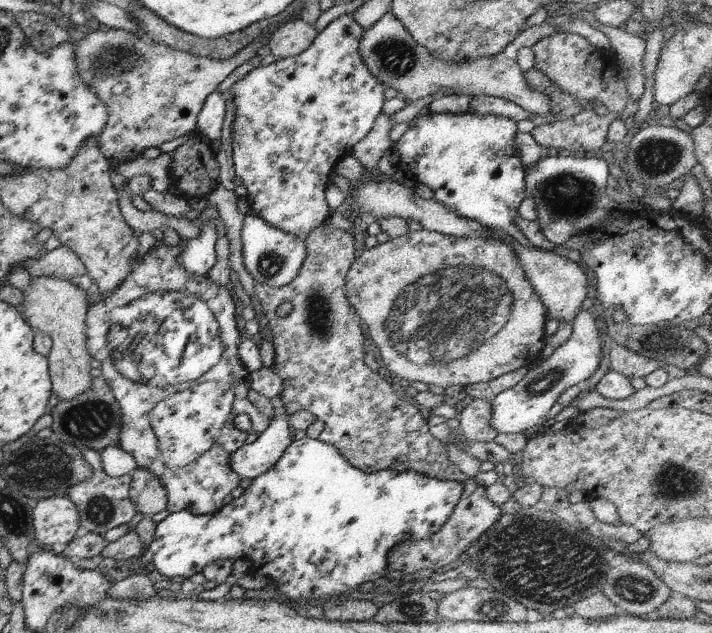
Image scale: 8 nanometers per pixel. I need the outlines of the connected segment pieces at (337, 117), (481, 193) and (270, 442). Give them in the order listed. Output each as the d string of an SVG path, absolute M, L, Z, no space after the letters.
M344 14L344 16L336 18L334 22L330 22L328 27L324 28L314 38L314 42L310 44L310 47L304 50L299 56L278 59L268 66L254 68L254 70L248 72L242 79L235 82L225 95L226 98L230 98L229 95L233 95L233 103L236 108L231 135L233 139L231 146L234 172L236 176L240 177L242 185L247 189L248 194L246 199L252 204L253 215L262 217L270 226L276 226L280 230L296 236L296 238L305 240L312 230L316 230L316 228L320 227L320 224L325 223L330 218L332 211L330 206L328 206L328 202L326 202L325 192L332 182L331 177L333 172L335 172L334 167L344 156L352 155L354 146L372 130L374 122L380 116L386 100L385 86L368 70L368 66L366 66L364 60L360 57L359 50L362 47L363 39L364 31L360 27L360 24L353 18L353 14Z
M468 112L464 114L429 113L426 116L414 118L398 142L392 145L399 154L397 168L401 171L401 175L414 185L424 184L431 189L434 192L432 200L456 212L456 216L474 220L486 229L498 228L500 232L506 232L507 237L512 236L523 247L537 249L519 228L522 222L517 211L527 197L525 196L524 165L515 144L517 132L517 122L505 116Z
M284 412L274 416L268 428L252 444L243 445L230 456L230 467L241 479L254 480L271 470L292 444L289 415L289 412Z

